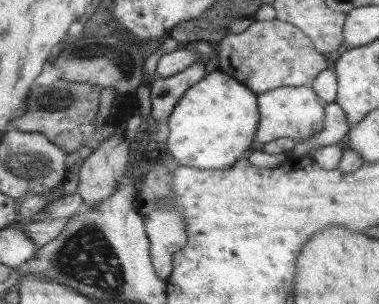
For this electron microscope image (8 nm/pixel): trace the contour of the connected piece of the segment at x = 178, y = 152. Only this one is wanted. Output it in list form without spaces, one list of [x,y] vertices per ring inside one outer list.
[[[213,69],[195,82],[169,113],[166,150],[181,166],[213,170],[243,158],[257,129],[256,96],[231,76]]]

